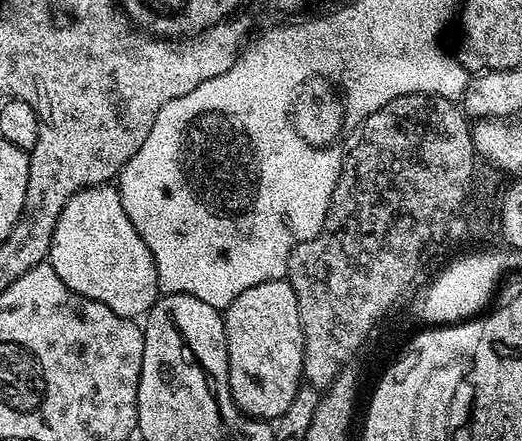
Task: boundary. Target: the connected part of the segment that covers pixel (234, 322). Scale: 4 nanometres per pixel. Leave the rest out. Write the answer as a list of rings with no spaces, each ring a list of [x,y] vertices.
[[[285,279],[259,283],[232,301],[223,316],[234,403],[242,413],[265,423],[281,418],[301,388],[305,371],[305,340],[295,291]]]

